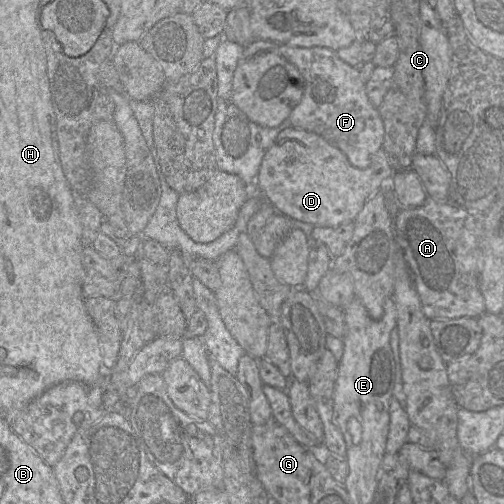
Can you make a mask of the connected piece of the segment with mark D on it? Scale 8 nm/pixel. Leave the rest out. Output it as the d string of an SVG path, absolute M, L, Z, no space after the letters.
M298 128L283 129L273 145L266 151L251 193L257 193L261 199L270 203L278 213L292 220L317 227L337 227L352 223L364 203L380 191L381 185L389 179L395 170L384 151L378 151L372 157L367 168L354 167L347 156L321 136Z

